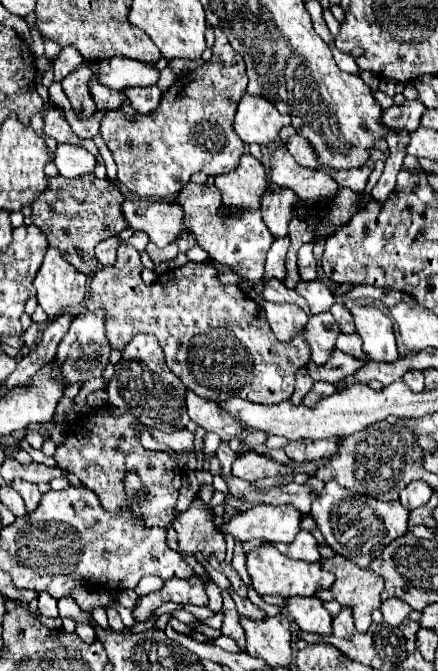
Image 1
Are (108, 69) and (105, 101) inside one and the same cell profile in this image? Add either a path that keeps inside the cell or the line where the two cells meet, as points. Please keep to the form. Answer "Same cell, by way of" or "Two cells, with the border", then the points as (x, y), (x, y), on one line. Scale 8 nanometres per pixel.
Two cells, with the border (96, 62), (96, 65), (98, 66), (97, 76), (99, 82), (102, 85), (109, 87), (110, 89), (117, 89), (120, 91), (124, 90)

